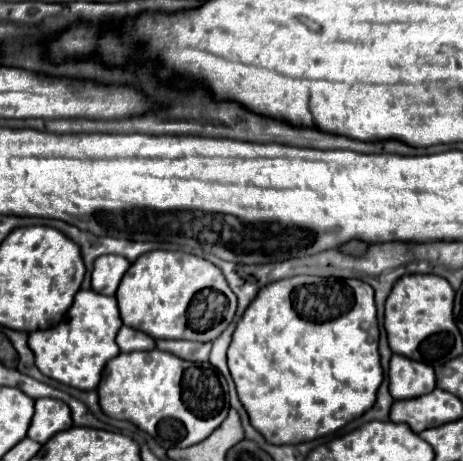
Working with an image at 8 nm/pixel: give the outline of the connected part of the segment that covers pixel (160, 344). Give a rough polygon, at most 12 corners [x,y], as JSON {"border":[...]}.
{"border":[[156,340],[156,348],[182,360],[206,362],[210,342]]}

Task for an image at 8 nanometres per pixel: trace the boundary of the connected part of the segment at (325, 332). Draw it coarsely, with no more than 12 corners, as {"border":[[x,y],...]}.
{"border":[[292,276],[228,368],[272,444],[334,434],[382,384],[374,290]]}

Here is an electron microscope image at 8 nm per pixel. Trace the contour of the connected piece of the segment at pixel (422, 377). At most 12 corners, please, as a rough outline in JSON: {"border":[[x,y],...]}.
{"border":[[392,354],[388,380],[394,400],[436,388],[428,364]]}

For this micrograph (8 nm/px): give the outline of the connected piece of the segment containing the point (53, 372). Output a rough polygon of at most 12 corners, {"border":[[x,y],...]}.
{"border":[[78,290],[66,318],[30,332],[44,376],[94,390],[120,354],[114,296]]}

